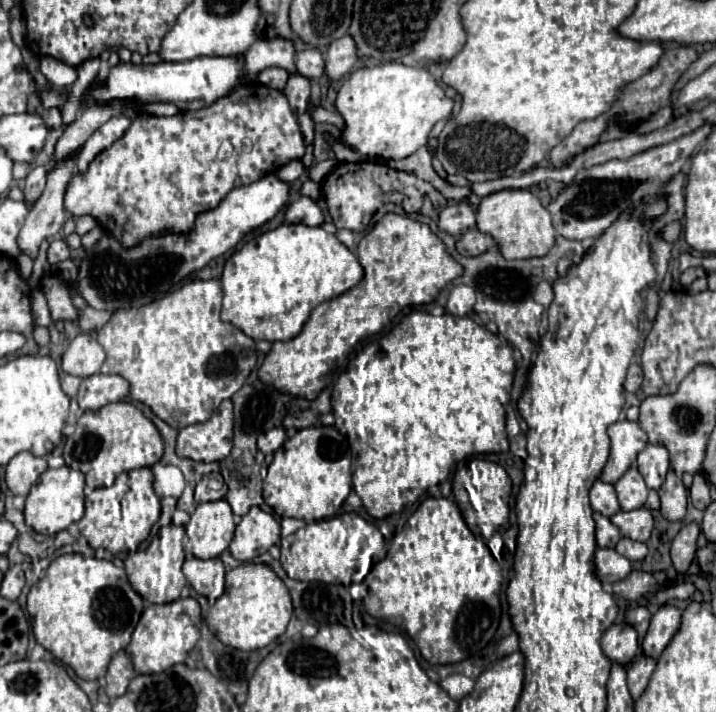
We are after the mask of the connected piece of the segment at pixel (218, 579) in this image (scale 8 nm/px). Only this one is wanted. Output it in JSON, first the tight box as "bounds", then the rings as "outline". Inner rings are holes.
{"bounds":[183,557,225,603],"outline":[[[191,557],[183,565],[183,573],[189,585],[199,595],[205,595],[210,603],[214,603],[225,591],[225,569],[219,557],[207,561]]]}

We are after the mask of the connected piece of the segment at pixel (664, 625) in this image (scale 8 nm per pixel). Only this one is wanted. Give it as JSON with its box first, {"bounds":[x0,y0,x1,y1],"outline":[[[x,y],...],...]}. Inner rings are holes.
{"bounds":[641,605,681,657],"outline":[[[665,605],[661,607],[653,617],[651,617],[651,625],[649,631],[641,643],[641,649],[647,657],[659,657],[663,653],[663,649],[667,647],[667,643],[671,641],[671,637],[677,633],[679,629],[679,621],[681,621],[681,611]]]}

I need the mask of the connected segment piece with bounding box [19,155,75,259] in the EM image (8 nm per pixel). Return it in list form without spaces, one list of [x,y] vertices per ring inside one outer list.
[[[73,155],[65,157],[63,161],[57,161],[47,171],[47,187],[45,187],[43,195],[39,197],[39,201],[35,203],[35,207],[29,211],[29,217],[27,217],[27,221],[25,221],[25,225],[23,225],[21,233],[19,233],[19,247],[21,247],[21,251],[25,255],[31,255],[31,259],[37,257],[41,241],[43,239],[53,239],[61,231],[61,227],[63,227],[63,223],[67,219],[67,213],[65,213],[65,207],[63,207],[63,197],[65,197],[65,189],[67,189],[69,181],[71,181],[73,173],[75,173],[75,157]]]

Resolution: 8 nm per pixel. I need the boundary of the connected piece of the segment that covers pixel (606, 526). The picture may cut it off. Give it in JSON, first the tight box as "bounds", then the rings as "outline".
{"bounds":[593,513,621,549],"outline":[[[593,513],[593,519],[595,519],[595,541],[597,541],[597,547],[605,547],[605,549],[613,549],[617,545],[617,541],[621,539],[621,533],[619,529],[607,519],[603,517],[601,513]]]}

